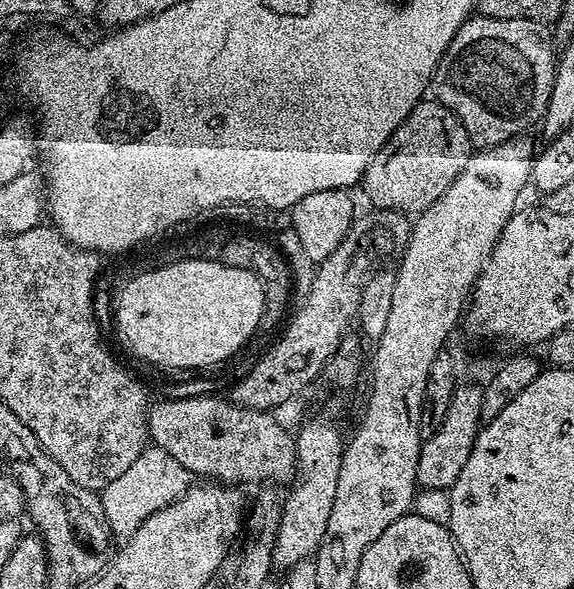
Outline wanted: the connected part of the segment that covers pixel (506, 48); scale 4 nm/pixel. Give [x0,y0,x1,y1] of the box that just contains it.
[433,16,556,146]

